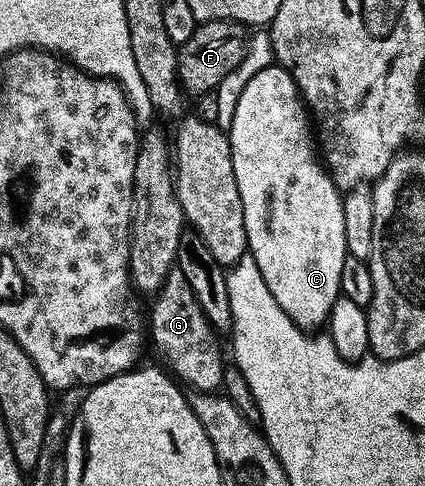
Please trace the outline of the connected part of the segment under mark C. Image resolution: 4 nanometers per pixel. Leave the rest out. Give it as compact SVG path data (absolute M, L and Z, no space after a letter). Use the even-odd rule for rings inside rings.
M277 63L269 65L267 69L260 71L260 75L256 75L256 79L252 79L252 83L248 83L248 87L244 87L240 95L240 103L236 103L234 121L228 127L228 136L232 147L232 159L236 167L236 183L240 187L240 199L244 199L244 223L250 240L249 256L252 261L254 257L253 264L260 271L260 275L264 275L264 283L268 283L268 291L272 291L276 303L280 303L280 307L294 320L294 324L307 331L321 330L318 328L321 325L323 328L329 322L332 307L336 307L338 298L342 296L342 276L344 275L344 263L348 256L344 231L344 197L334 180L331 179L325 164L320 160L320 153L316 148L316 137L312 132L311 114L303 102L302 93L298 90L293 75L288 70Z

